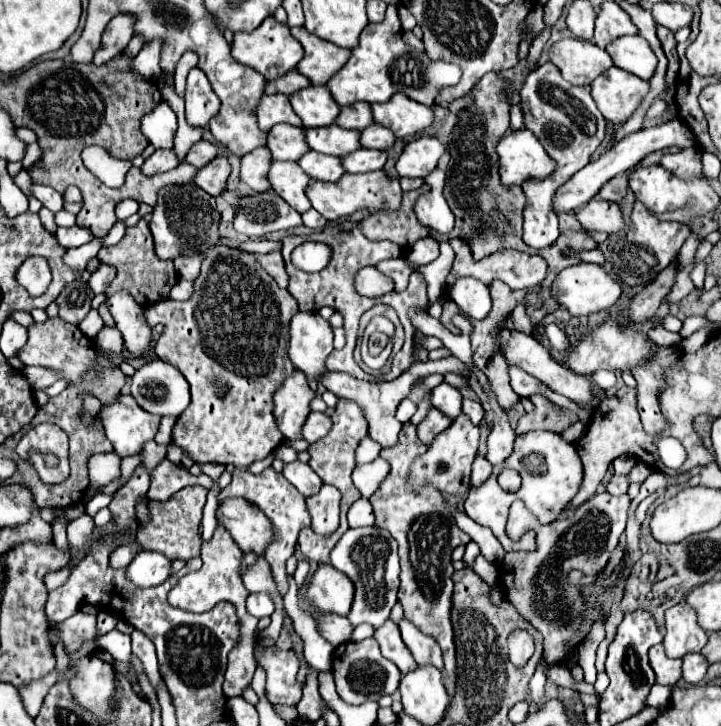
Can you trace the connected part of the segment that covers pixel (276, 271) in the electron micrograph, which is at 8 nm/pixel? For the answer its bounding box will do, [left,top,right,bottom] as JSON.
[256,252,288,288]

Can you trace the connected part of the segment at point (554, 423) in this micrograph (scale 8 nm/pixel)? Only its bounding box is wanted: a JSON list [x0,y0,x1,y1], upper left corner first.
[516,394,576,436]

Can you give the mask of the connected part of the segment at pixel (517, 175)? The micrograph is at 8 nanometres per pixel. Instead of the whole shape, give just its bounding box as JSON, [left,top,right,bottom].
[496,128,554,186]

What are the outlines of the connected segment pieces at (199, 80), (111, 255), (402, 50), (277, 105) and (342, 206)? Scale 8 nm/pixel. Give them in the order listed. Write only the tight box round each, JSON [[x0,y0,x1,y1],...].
[[186,68,220,128],[98,218,178,306],[328,6,462,106],[256,94,302,132],[306,170,402,222]]

